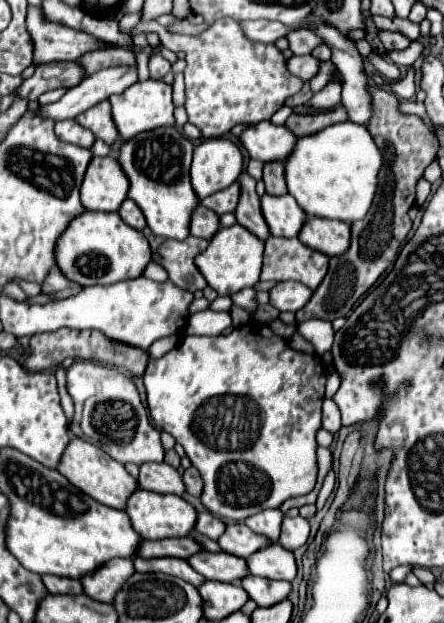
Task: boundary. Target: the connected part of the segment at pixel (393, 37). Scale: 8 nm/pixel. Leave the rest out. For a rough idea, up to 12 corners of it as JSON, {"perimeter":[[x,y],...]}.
{"perimeter":[[378,32],[386,50],[408,48],[410,38],[398,32]]}

